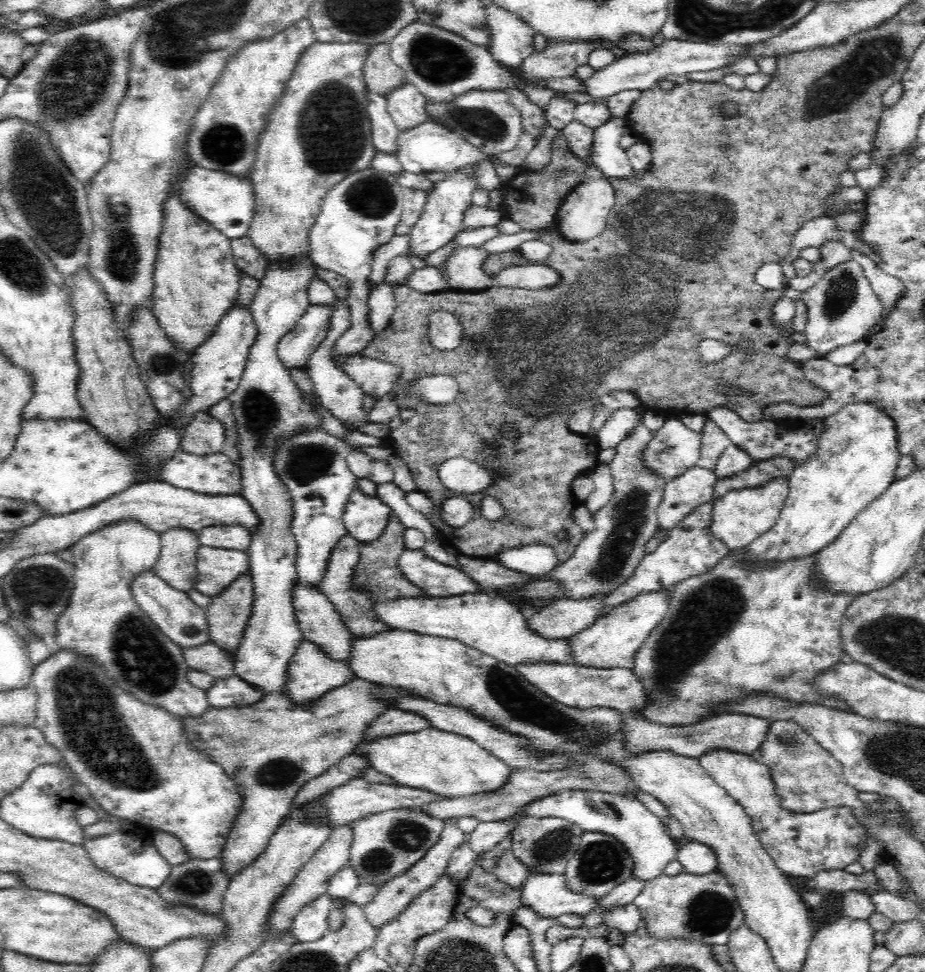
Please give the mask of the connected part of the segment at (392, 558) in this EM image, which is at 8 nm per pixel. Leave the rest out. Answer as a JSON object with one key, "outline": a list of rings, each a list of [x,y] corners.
{"outline":[[[393,516],[389,519],[389,524],[382,532],[382,540],[376,540],[374,544],[359,544],[360,558],[351,574],[351,584],[355,590],[367,591],[370,594],[369,600],[376,606],[377,603],[393,602],[395,599],[422,599],[430,596],[424,594],[418,585],[412,584],[404,576],[398,566],[398,558],[404,550],[404,530],[406,527],[402,521]]]}

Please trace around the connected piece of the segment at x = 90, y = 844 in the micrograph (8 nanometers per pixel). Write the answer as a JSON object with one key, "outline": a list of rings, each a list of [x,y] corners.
{"outline":[[[122,831],[95,837],[84,836],[82,847],[89,852],[90,859],[102,871],[110,873],[127,883],[139,887],[160,888],[168,878],[172,867],[154,846],[152,837],[140,837]]]}

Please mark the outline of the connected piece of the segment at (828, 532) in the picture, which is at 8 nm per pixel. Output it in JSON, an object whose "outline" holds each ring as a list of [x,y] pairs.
{"outline":[[[853,403],[840,414],[827,417],[826,424],[830,424],[830,432],[821,436],[822,452],[818,452],[816,460],[810,460],[810,464],[802,463],[802,468],[795,467],[792,476],[789,476],[789,493],[776,524],[736,553],[735,566],[764,570],[766,566],[777,566],[779,563],[792,562],[793,559],[816,555],[833,543],[870,503],[893,484],[901,455],[894,421],[884,411],[870,403]]]}

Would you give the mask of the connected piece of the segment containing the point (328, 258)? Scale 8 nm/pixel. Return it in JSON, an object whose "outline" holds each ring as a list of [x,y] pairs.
{"outline":[[[372,166],[354,172],[327,192],[321,202],[320,215],[310,230],[310,260],[316,267],[344,276],[349,281],[347,304],[350,309],[350,328],[332,350],[332,358],[342,372],[343,358],[360,353],[375,338],[373,328],[370,327],[369,304],[366,303],[368,277],[371,275],[374,253],[397,236],[396,226],[402,220],[404,209],[403,190],[396,175],[378,171]]]}

